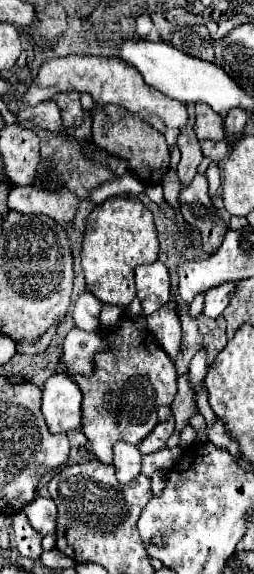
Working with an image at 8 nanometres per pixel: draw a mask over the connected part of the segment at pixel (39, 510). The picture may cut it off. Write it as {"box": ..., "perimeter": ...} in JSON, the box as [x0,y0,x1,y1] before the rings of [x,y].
{"box":[25,497,57,535],"perimeter":[[[35,497],[29,505],[25,505],[25,515],[29,517],[29,523],[35,531],[41,535],[49,535],[55,531],[55,519],[57,519],[57,507],[53,499]]]}

